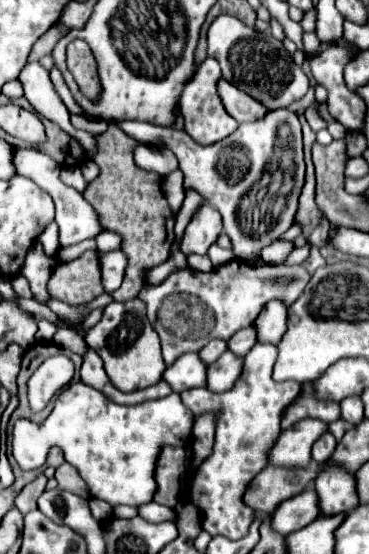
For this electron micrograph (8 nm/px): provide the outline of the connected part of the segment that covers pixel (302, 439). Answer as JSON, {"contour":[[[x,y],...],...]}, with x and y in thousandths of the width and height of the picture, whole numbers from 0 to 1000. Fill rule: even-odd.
{"contour":[[[813,758],[791,773],[764,776],[726,812],[726,838],[759,845],[835,845],[846,834],[846,801],[883,773],[889,769],[867,758]]]}

